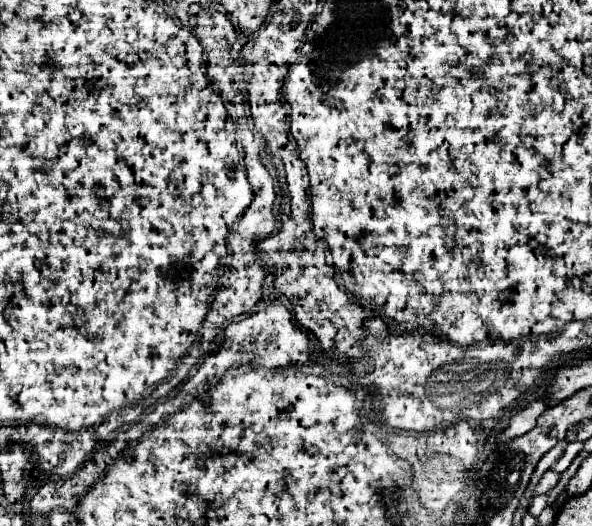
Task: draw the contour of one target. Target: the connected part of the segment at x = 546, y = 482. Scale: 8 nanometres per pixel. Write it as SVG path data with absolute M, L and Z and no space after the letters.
M546 471L546 473L542 475L542 479L538 481L538 485L536 485L536 489L534 489L534 495L548 493L548 491L558 483L558 479L560 479L558 473L554 473L554 471Z

